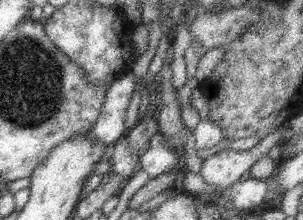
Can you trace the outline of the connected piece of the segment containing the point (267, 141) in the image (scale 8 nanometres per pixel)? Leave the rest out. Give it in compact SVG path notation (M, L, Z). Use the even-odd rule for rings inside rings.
M281 125L277 130L265 135L254 147L245 151L227 149L206 156L201 164L200 175L207 184L218 189L227 189L233 182L246 176L249 168L259 160L261 154L266 154L279 142L285 129Z

